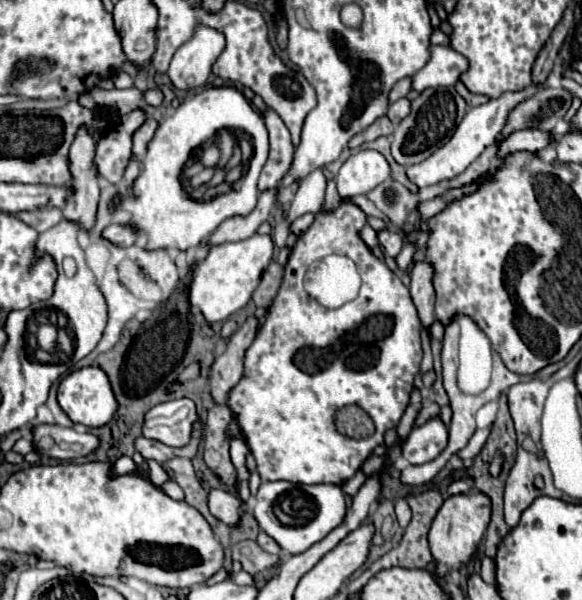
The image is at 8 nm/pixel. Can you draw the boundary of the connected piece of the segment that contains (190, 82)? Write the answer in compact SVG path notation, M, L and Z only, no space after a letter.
M197 27L195 37L183 43L169 65L169 79L175 89L189 91L207 83L211 65L225 47L225 37L209 27Z

